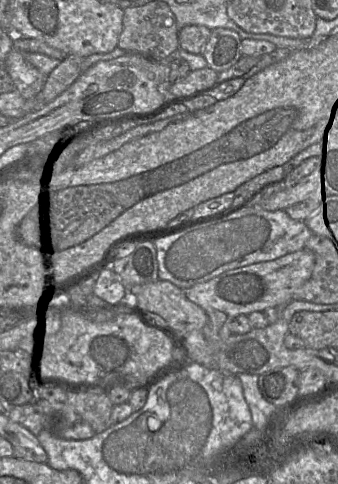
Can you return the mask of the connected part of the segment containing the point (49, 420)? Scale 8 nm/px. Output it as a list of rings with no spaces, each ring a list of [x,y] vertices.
[[[33,397],[29,403],[38,406],[43,428],[56,437],[84,440],[97,434],[67,402]]]

